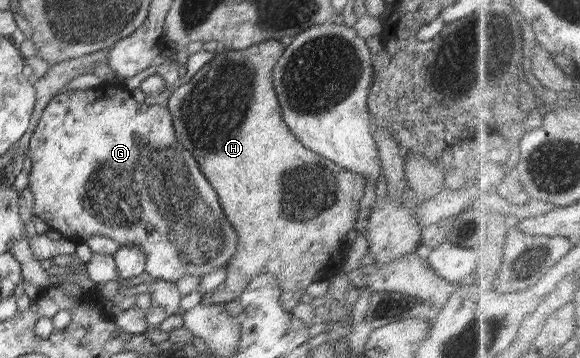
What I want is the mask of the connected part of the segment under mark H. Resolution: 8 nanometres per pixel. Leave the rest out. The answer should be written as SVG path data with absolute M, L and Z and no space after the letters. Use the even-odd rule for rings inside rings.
M277 39L258 43L246 50L227 49L220 52L218 47L219 54L207 62L189 82L167 95L165 104L171 113L177 139L195 156L201 172L218 194L227 220L239 236L237 252L225 266L227 280L233 280L231 284L243 282L243 286L247 287L253 277L269 272L263 268L281 268L273 272L281 272L281 278L287 278L291 284L299 284L299 290L285 290L282 294L285 299L282 308L291 311L301 302L309 284L322 279L330 280L340 270L348 247L342 239L349 230L354 229L365 180L361 176L350 175L345 167L303 146L283 121L278 96L272 84L272 71L285 50L286 47ZM303 246L313 252L313 274L307 274L307 270L293 274L295 258L291 264L291 252L293 256L299 256L299 248Z

